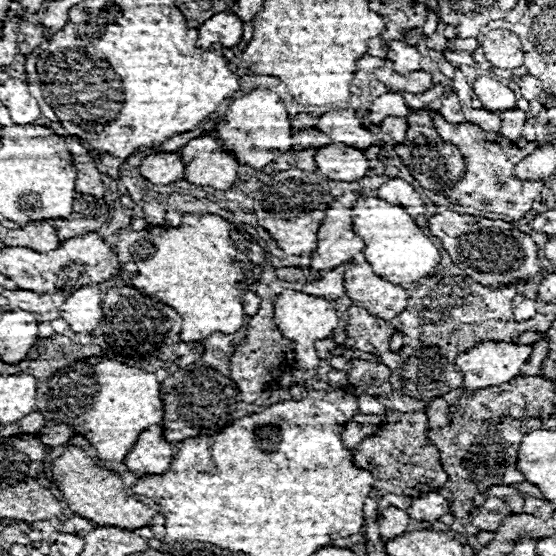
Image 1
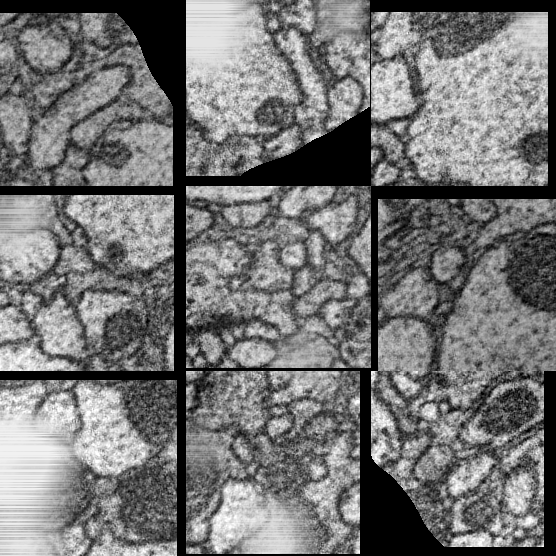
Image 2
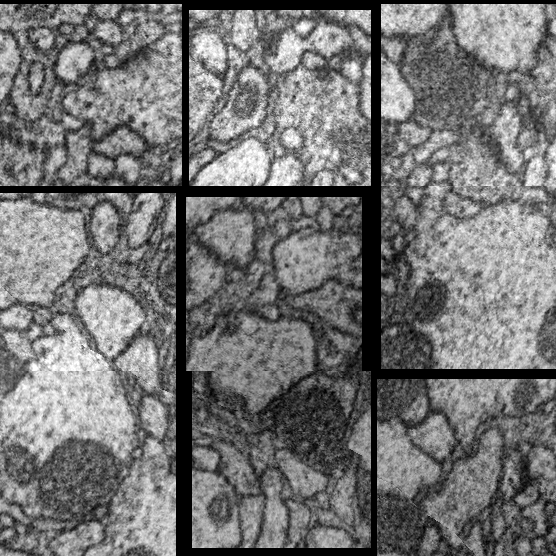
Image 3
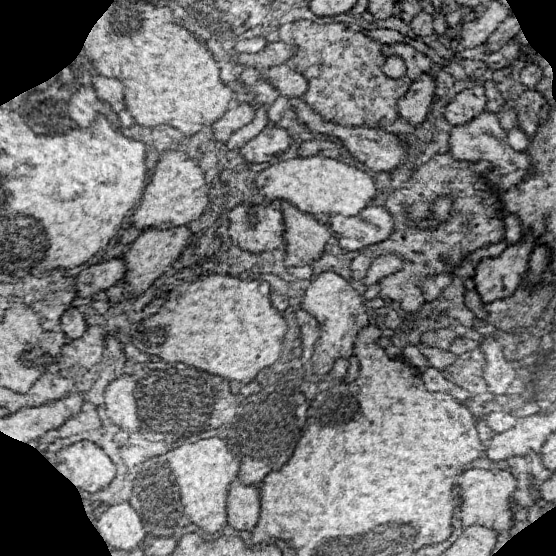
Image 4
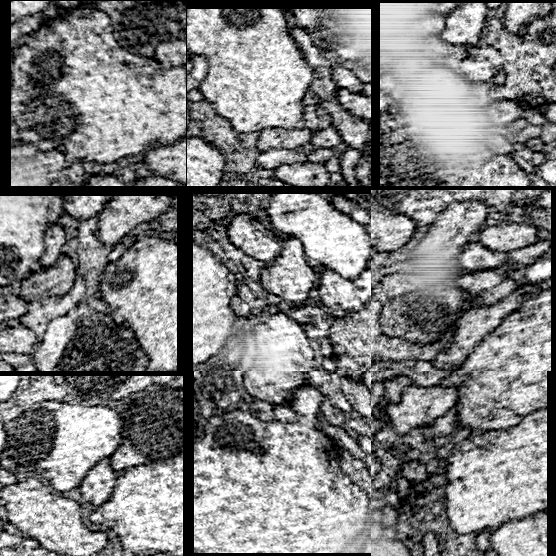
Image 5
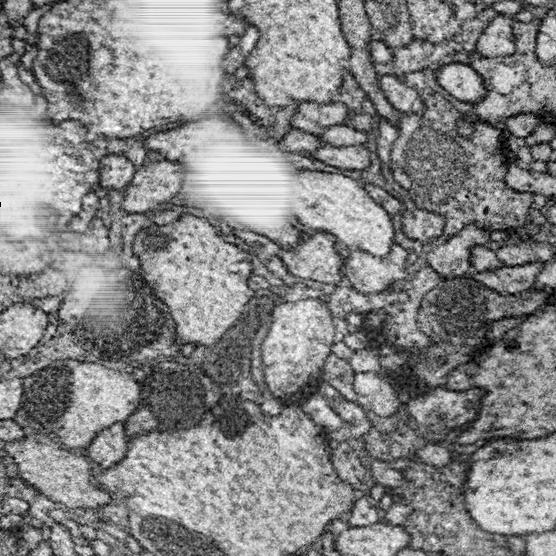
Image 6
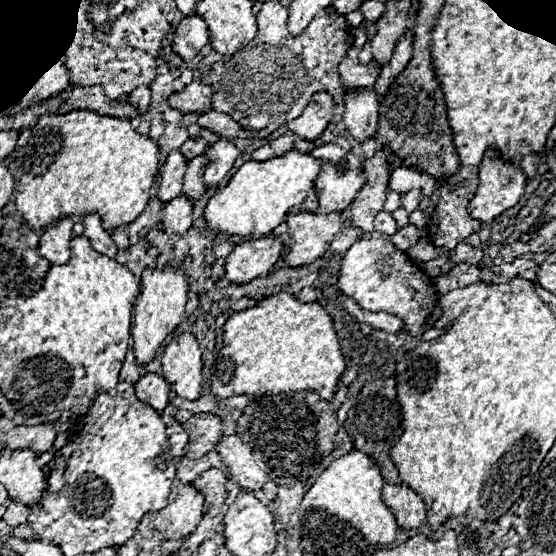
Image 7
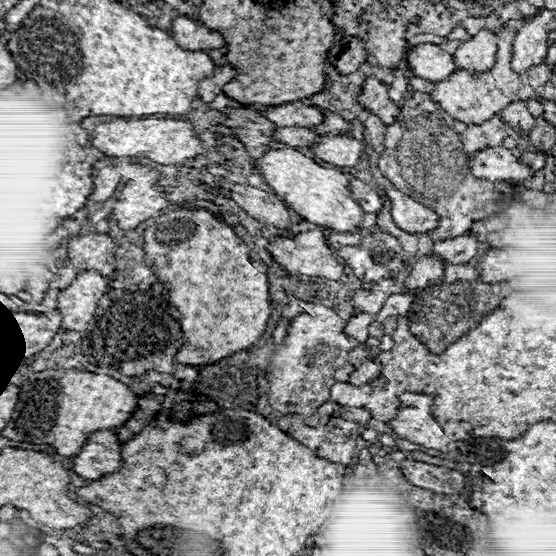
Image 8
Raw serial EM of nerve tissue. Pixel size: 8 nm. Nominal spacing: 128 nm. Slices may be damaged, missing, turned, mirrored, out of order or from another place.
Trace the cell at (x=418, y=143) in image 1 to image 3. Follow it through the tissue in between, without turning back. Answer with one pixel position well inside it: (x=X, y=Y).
(x=124, y=141)

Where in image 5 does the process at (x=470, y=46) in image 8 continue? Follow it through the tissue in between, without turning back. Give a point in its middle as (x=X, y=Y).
(x=464, y=25)

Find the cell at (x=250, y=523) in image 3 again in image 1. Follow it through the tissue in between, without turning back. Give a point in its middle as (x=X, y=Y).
(x=42, y=237)

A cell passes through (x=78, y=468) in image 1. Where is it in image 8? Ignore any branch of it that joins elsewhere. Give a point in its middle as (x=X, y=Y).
(x=24, y=477)

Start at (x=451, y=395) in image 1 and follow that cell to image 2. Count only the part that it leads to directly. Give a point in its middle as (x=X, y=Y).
(x=245, y=452)

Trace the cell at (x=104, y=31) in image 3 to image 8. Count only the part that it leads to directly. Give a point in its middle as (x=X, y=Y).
(x=518, y=116)

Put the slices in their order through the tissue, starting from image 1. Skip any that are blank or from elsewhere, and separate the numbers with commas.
1, 2, 3, 4, 5, 6, 7, 8

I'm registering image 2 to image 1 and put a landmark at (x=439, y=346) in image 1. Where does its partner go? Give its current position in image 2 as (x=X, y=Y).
(x=283, y=503)

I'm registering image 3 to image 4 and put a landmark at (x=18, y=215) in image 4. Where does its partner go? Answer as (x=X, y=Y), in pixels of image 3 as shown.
(x=55, y=459)

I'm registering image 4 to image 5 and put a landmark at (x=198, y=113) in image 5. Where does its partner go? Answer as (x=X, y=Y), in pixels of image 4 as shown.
(x=145, y=143)

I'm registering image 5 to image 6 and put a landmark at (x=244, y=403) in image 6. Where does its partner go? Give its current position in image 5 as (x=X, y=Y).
(x=234, y=416)

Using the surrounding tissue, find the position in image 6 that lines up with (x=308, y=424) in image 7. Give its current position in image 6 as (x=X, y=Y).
(x=141, y=335)

